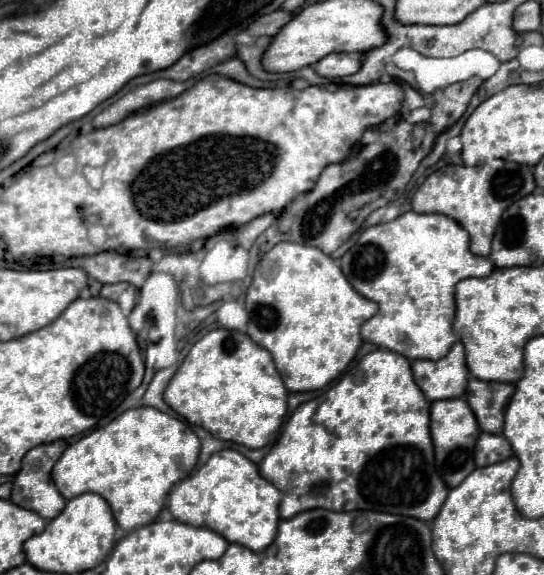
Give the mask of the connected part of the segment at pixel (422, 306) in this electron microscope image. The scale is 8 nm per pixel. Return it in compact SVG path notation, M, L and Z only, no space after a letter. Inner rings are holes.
M412 210L392 222L366 228L360 234L356 246L352 246L342 256L340 268L354 286L354 290L374 300L380 308L378 316L372 316L362 324L362 340L372 342L378 348L398 352L408 360L440 360L448 354L452 344L458 340L452 332L452 322L456 314L454 286L464 278L488 276L494 270L488 258L480 258L470 252L470 236L466 240L466 230L456 220L444 214L418 214Z

